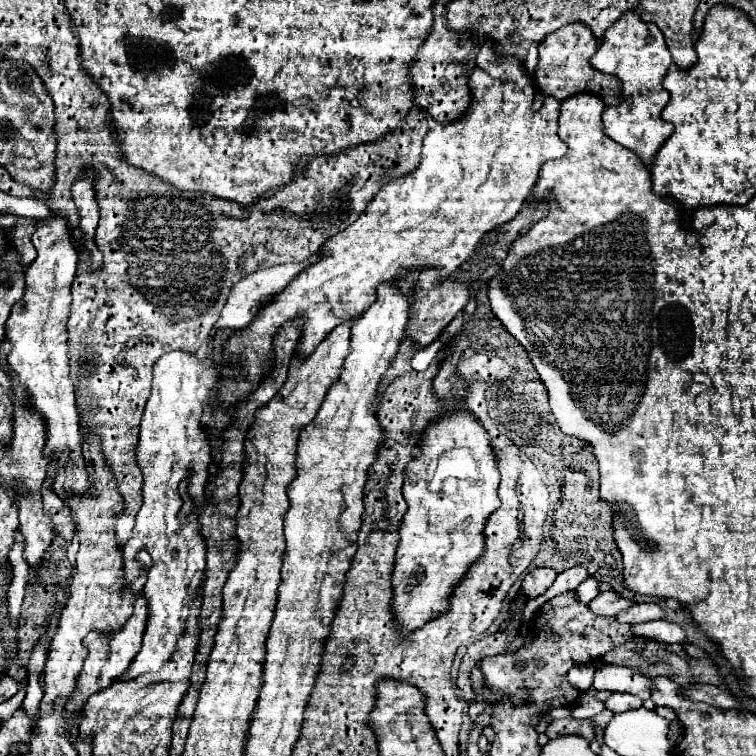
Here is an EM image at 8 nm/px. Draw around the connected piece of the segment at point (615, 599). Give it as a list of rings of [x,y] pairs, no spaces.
[[[615,590],[611,592],[603,592],[599,594],[595,600],[589,602],[589,608],[593,608],[595,614],[601,614],[601,616],[617,616],[619,612],[623,612],[625,608],[629,608],[633,602],[623,598],[621,594],[617,594]]]

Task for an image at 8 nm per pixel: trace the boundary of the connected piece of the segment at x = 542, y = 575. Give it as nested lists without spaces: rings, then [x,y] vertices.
[[[535,568],[531,570],[525,580],[523,580],[523,586],[521,586],[521,592],[527,596],[527,598],[535,598],[539,594],[543,594],[555,580],[557,572],[553,568]]]

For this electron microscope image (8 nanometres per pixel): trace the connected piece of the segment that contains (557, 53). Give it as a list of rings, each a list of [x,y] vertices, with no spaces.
[[[571,22],[565,28],[559,28],[557,32],[549,34],[539,44],[539,64],[535,68],[535,84],[539,88],[539,94],[535,100],[535,108],[541,106],[543,96],[547,94],[555,96],[557,100],[565,100],[579,92],[595,92],[603,98],[607,106],[619,102],[619,94],[621,94],[619,78],[615,78],[613,74],[601,74],[589,64],[589,58],[597,52],[597,46],[599,46],[599,40],[583,22]]]

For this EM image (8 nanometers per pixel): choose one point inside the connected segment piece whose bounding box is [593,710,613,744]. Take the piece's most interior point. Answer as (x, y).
(601, 720)

